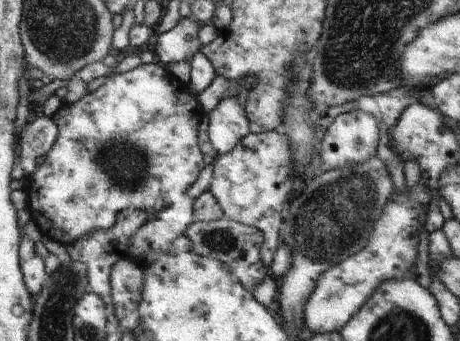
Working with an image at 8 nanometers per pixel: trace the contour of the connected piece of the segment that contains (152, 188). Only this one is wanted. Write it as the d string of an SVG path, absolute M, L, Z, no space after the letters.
M157 60L149 64L142 63L123 74L110 76L98 90L86 92L86 95L80 97L74 104L62 103L55 114L51 116L52 120L56 122L56 126L58 126L58 138L56 138L56 142L54 142L48 154L45 154L42 161L38 163L36 170L32 172L32 176L28 176L25 185L28 210L30 210L32 220L36 222L36 226L41 230L41 234L60 242L66 247L68 244L74 244L80 236L86 236L94 230L112 228L116 224L118 213L122 210L144 210L146 214L150 214L152 217L158 215L159 211L170 206L179 195L184 194L196 182L200 170L204 168L204 157L198 145L197 137L198 124L200 124L203 113L197 95L189 83L183 83L180 79L177 79Z

